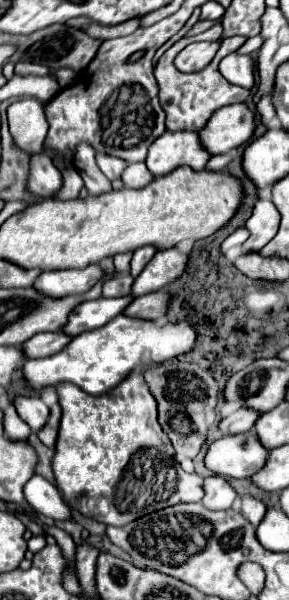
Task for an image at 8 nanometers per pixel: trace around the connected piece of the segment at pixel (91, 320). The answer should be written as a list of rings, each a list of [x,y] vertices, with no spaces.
[[[130,296],[86,300],[86,302],[78,304],[78,308],[74,308],[74,312],[70,312],[68,322],[62,326],[62,334],[78,336],[78,334],[82,334],[86,330],[100,328],[108,320],[118,316],[130,304],[130,300],[132,300]]]

